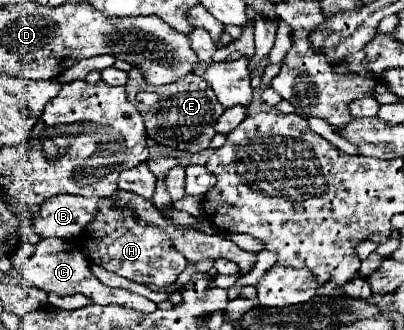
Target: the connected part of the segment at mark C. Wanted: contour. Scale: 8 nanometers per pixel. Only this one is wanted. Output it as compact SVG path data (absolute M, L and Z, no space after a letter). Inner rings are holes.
M41 239L35 245L35 253L31 255L31 259L23 265L21 275L33 283L35 287L43 289L45 293L57 293L57 295L73 295L73 293L83 293L87 297L91 297L95 304L106 305L123 305L135 309L146 314L152 313L157 309L156 303L150 301L141 295L135 295L131 291L125 289L111 289L105 287L91 271L89 271L89 263L85 259L85 255L67 239ZM41 253L49 253L43 257L41 261Z

